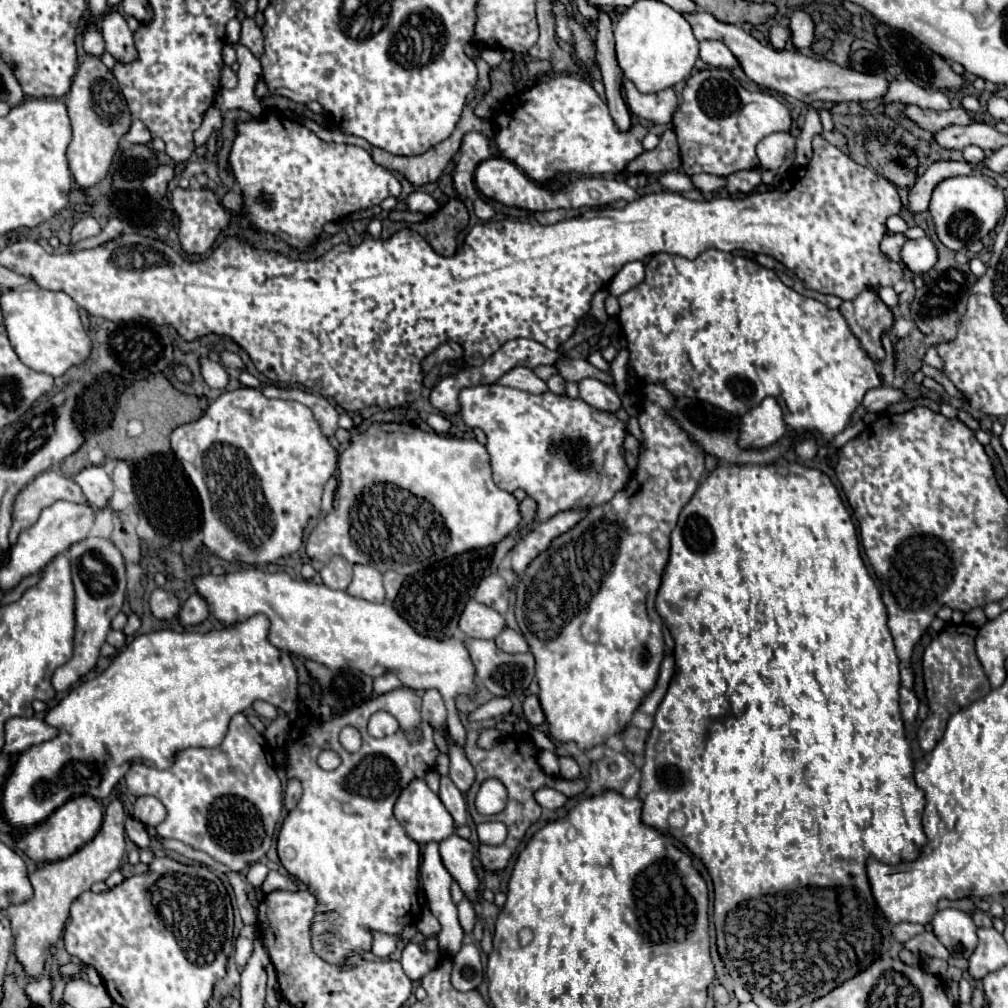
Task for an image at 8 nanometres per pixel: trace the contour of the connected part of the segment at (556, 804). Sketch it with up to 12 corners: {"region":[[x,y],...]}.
{"region":[[548,789],[534,793],[542,807],[552,811],[560,809],[568,801],[566,795]]}

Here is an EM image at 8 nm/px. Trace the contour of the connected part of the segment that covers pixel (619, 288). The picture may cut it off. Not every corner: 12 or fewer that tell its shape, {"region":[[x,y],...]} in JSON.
{"region":[[642,261],[626,263],[608,285],[614,297],[644,281]]}

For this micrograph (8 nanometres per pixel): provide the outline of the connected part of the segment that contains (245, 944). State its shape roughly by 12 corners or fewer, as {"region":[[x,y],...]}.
{"region":[[246,937],[235,941],[235,962],[244,966],[254,950],[253,941]]}

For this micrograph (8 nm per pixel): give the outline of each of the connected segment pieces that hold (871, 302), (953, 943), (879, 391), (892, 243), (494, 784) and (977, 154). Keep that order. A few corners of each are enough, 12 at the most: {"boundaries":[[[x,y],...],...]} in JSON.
{"boundaries":[[[866,289],[840,313],[870,357],[882,361],[880,335],[894,323],[890,309]],[[948,907],[934,915],[934,935],[952,957],[970,959],[976,925]],[[890,385],[870,389],[862,409],[880,413],[906,399],[902,389]],[[904,235],[884,237],[880,251],[884,257],[898,261]],[[486,779],[476,795],[482,815],[500,813],[507,790],[498,779]],[[974,145],[962,153],[968,163],[982,163],[986,153]]]}

